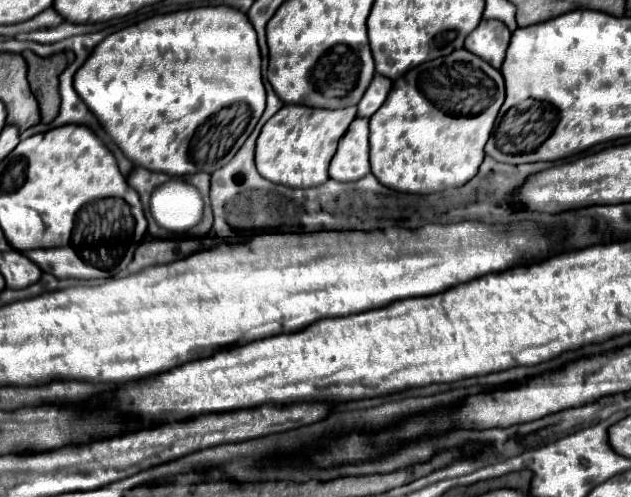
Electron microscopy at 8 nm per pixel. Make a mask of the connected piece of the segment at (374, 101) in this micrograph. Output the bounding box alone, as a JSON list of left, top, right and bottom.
[358,74,392,118]

